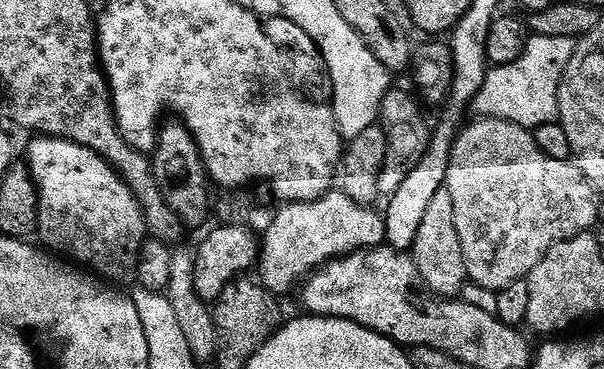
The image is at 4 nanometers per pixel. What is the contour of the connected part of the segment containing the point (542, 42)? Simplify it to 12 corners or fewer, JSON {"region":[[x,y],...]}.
{"region":[[531,36],[493,66],[474,97],[479,118],[535,131],[558,121],[573,37]]}

